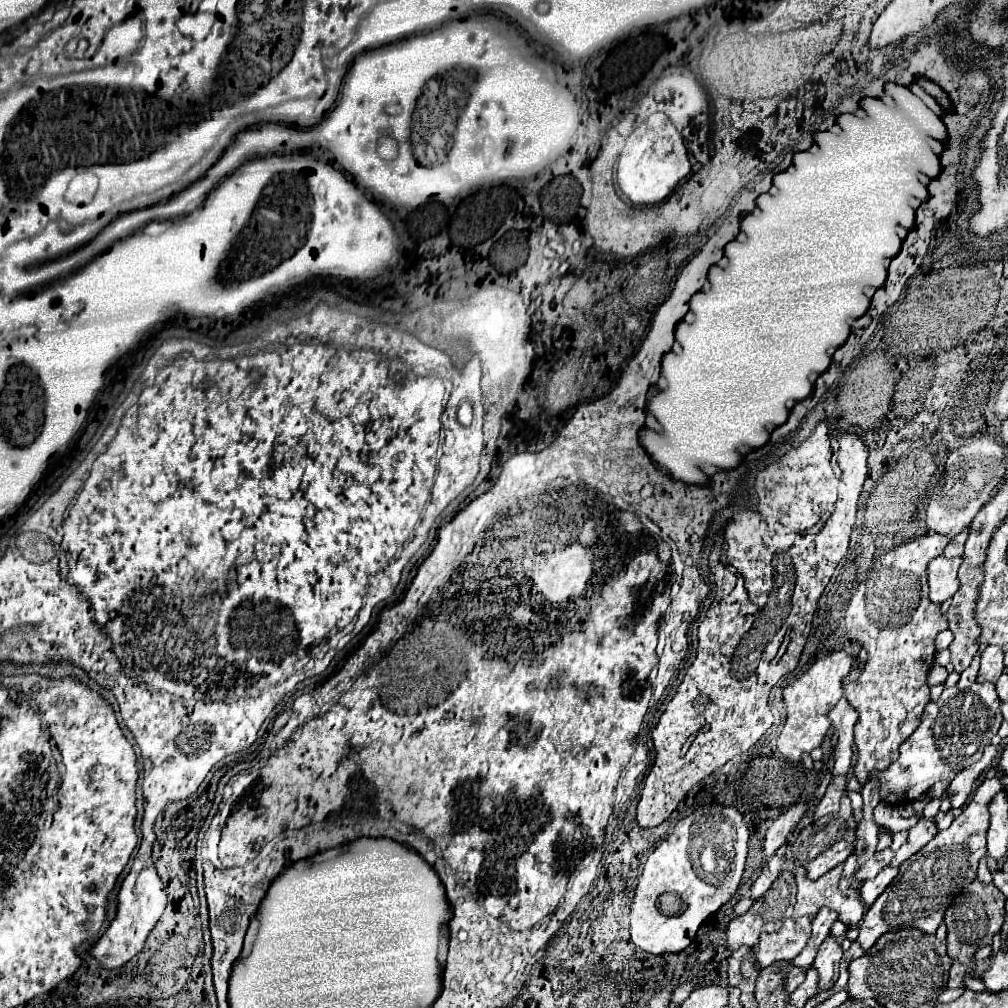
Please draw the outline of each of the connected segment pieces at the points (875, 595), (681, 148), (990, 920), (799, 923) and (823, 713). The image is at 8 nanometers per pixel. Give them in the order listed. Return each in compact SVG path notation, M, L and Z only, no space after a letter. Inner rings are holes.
M924 534L924 536L918 536L886 552L878 564L878 572L872 574L870 570L866 582L858 586L846 608L846 630L868 652L868 660L860 678L856 682L848 682L844 688L847 700L859 714L858 724L854 726L854 740L858 744L858 762L848 772L848 776L856 776L860 784L868 780L870 770L878 768L884 770L898 758L900 744L906 738L910 738L910 734L918 728L924 706L930 702L926 674L934 664L934 654L936 654L934 640L942 630L948 630L948 620L946 614L942 614L940 604L928 598L926 568L932 558L942 554L942 548L946 548L950 538L944 538L940 534L934 536ZM916 594L922 594L922 606L920 606L920 596L918 596L918 606L914 604Z
M656 112L646 122L642 122L628 138L616 168L620 190L634 204L656 204L668 198L674 186L690 174L688 152L682 136L674 128L674 124L666 118L666 114Z
M980 880L970 882L962 894L954 898L950 908L946 910L944 924L948 926L948 954L952 960L958 960L962 964L970 964L976 950L980 948L978 944L990 944L992 936L1000 930L1004 922L1004 902L1006 896L994 886L994 884L984 884Z
M800 918L800 920L784 920L782 928L778 932L762 932L760 942L758 942L758 950L756 950L756 960L760 964L760 968L766 968L774 962L792 962L802 948L806 946L808 938L810 938L812 926L810 926L810 918Z
M832 652L816 660L806 674L802 674L794 684L784 688L786 704L786 724L778 736L778 752L790 762L798 762L804 752L812 752L820 746L824 734L830 728L828 712L836 706L842 696L842 678L848 676L852 668L852 656L846 652Z

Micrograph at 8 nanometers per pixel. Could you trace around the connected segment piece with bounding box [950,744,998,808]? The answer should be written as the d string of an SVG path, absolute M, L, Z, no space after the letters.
M992 744L986 746L982 758L980 758L976 764L968 766L966 770L962 770L962 772L952 780L952 784L950 784L952 808L962 808L962 806L966 804L966 800L968 800L968 796L970 796L970 792L972 792L974 782L976 782L978 776L992 764L992 760L994 760L996 756L998 756L996 746L992 746Z

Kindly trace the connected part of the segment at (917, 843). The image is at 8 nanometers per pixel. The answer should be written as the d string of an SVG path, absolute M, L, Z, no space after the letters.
M920 818L914 828L908 830L908 844L904 844L892 858L890 866L900 866L904 860L914 856L918 850L922 850L934 836L938 834L936 820L934 818Z

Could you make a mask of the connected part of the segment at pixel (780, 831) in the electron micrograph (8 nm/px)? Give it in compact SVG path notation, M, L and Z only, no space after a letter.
M806 802L794 804L792 808L788 808L784 814L780 814L772 822L772 826L768 828L768 834L764 838L764 856L766 858L770 858L772 854L776 854L776 850L780 850L786 844L788 834L796 828L796 824L800 822L800 818L806 814L806 808L808 808Z

